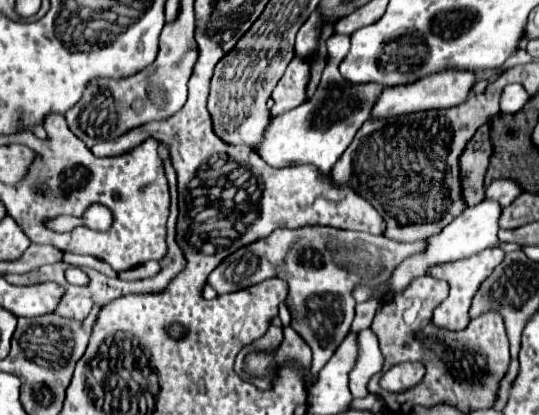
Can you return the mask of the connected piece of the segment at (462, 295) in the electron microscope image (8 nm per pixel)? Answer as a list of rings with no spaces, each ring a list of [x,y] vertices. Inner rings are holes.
[[[494,248],[494,250],[484,250],[480,254],[474,254],[470,258],[464,258],[464,260],[458,260],[458,262],[450,262],[446,266],[436,266],[432,268],[428,274],[430,276],[444,276],[444,280],[450,284],[450,296],[434,310],[434,316],[438,316],[446,326],[440,326],[440,328],[446,328],[446,330],[464,330],[470,322],[468,318],[468,308],[470,308],[470,302],[472,302],[472,296],[476,294],[480,282],[486,280],[486,276],[492,274],[492,270],[502,262],[504,258],[504,252]]]

